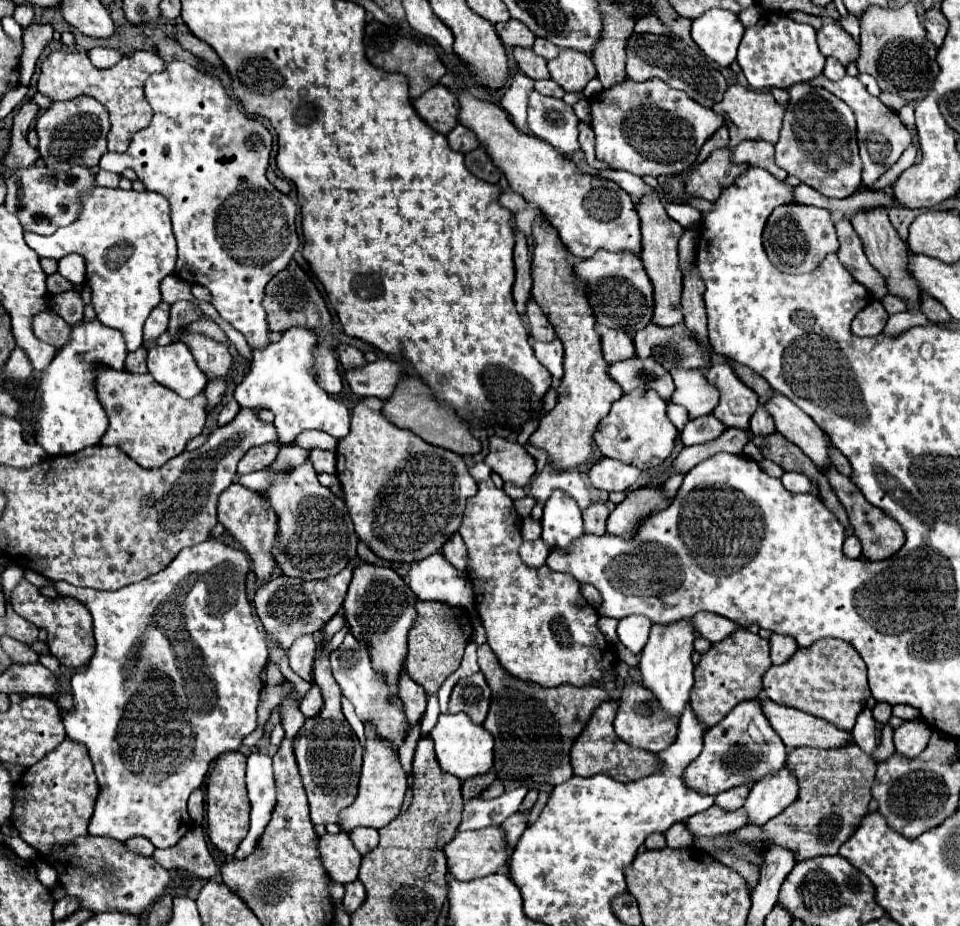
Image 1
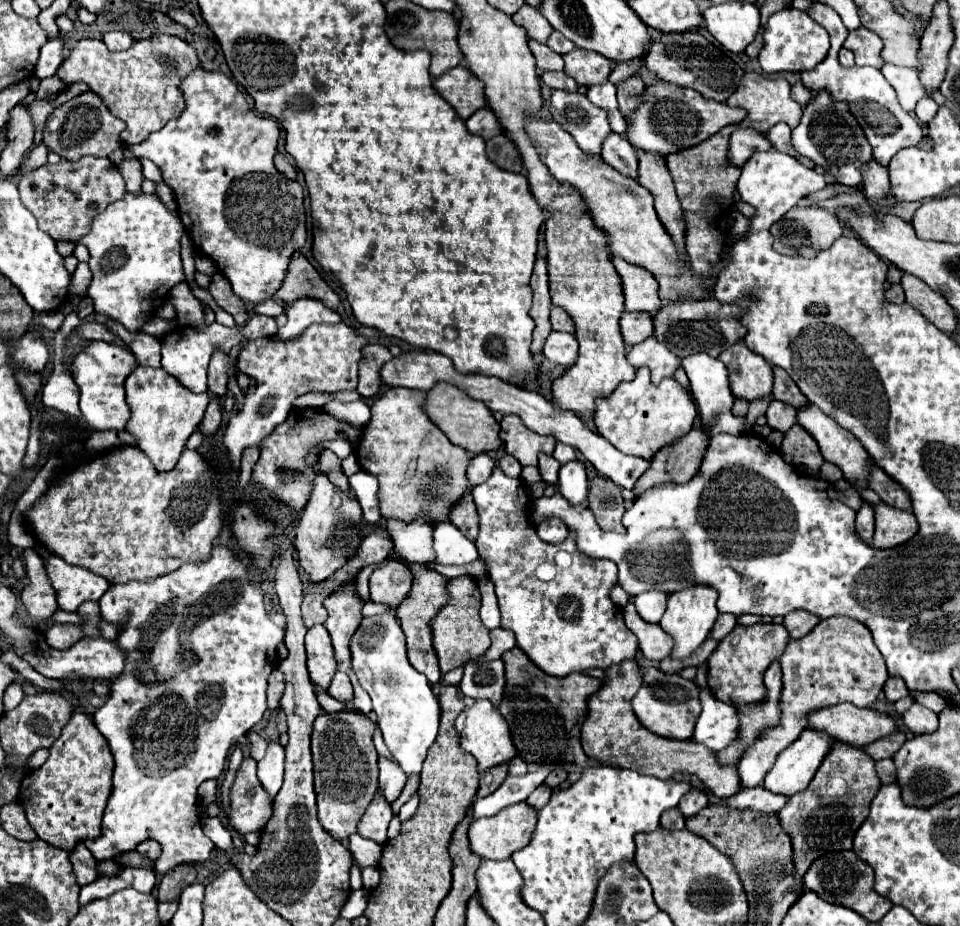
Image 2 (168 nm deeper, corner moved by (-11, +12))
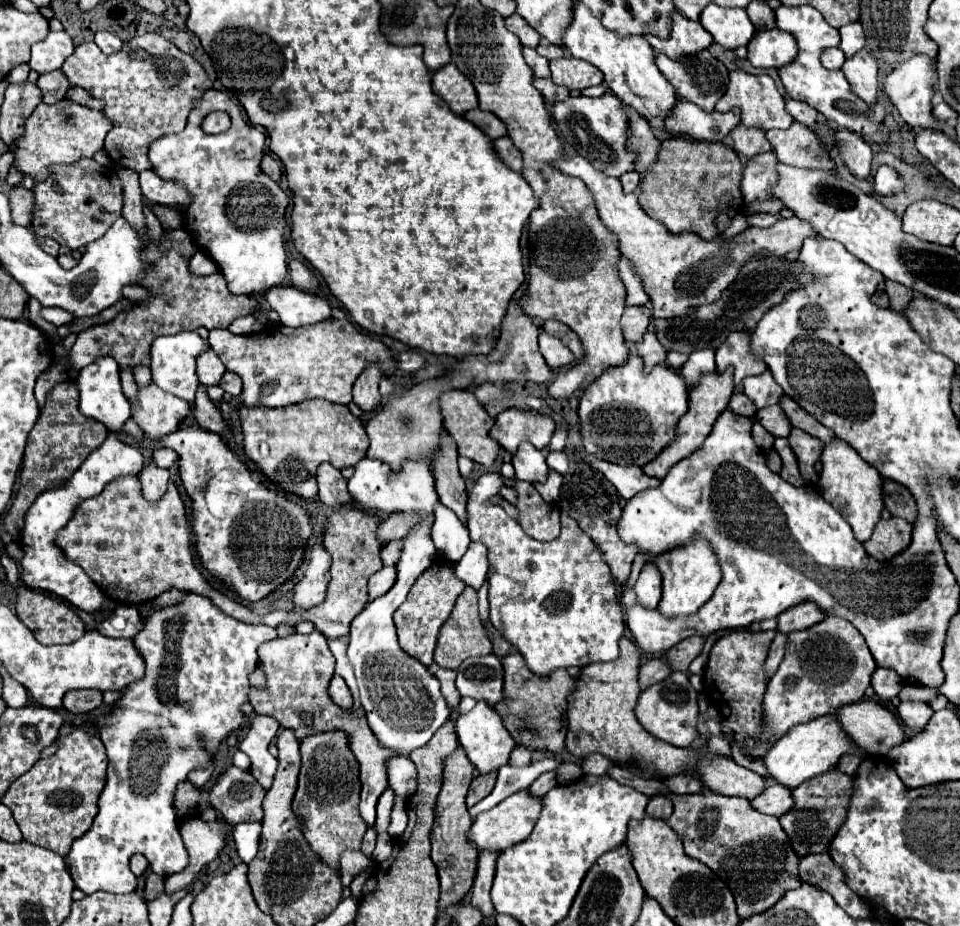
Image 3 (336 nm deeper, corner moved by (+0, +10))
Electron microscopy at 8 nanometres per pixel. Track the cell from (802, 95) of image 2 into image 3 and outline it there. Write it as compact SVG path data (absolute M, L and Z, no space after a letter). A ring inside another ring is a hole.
M788 100L786 102L786 112L796 120L796 122L802 122L804 126L812 128L816 124L816 116L818 112L814 108L810 108L806 102L800 102L800 100Z

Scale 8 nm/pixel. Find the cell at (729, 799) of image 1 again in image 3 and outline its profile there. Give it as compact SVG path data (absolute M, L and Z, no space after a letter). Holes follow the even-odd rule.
M826 616L812 628L792 632L786 642L784 660L776 674L770 678L764 694L762 732L758 738L744 740L744 754L750 756L758 744L772 746L780 736L788 734L788 730L798 724L810 722L824 714L832 714L844 704L862 700L874 670L876 662L866 646L866 640L850 622L842 618Z

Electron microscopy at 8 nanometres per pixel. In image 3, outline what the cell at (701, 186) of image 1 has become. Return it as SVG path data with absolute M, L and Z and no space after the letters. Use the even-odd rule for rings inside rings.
M738 124L728 134L728 138L732 140L732 148L740 158L752 158L756 154L772 150L770 142L764 136L764 130L760 130L760 128L746 128L746 126Z

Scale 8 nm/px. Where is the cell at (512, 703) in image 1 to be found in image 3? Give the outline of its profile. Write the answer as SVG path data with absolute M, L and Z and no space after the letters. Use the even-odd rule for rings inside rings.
M510 652L502 656L502 666L504 666L504 698L494 706L494 710L502 716L502 722L510 732L510 736L514 738L516 746L524 746L532 752L536 750L542 752L548 750L554 754L564 752L568 722L560 718L566 716L568 696L574 692L576 686L574 678L566 670L556 670L550 676L536 676L526 668L524 658L518 652ZM554 708L558 720L554 720Z

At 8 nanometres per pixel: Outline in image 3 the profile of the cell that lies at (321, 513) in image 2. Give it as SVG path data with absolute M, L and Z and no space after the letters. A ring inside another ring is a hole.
M322 542L310 546L310 558L304 576L298 580L294 590L294 604L300 608L312 608L324 600L326 584L330 580L330 554Z

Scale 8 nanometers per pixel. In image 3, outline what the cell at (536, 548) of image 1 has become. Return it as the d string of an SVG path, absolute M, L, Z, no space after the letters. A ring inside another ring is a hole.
M516 480L514 488L518 490L518 504L516 504L520 510L518 524L524 528L524 532L530 534L534 540L542 542L558 538L560 508L556 504L544 502L530 482Z

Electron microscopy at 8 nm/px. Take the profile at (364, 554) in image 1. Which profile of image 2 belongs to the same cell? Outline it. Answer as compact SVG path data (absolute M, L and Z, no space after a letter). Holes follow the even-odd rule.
M411 566L413 572L413 588L409 596L399 604L397 618L401 622L401 628L407 636L407 654L411 664L423 672L431 684L437 684L441 680L441 668L435 654L435 648L431 644L431 620L437 616L437 612L447 604L447 578L439 572L427 568L427 566Z

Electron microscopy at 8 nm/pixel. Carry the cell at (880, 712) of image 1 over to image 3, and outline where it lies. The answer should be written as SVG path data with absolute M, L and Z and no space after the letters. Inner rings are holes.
M876 668L876 672L872 674L872 688L880 700L896 698L902 686L904 686L904 680L888 668Z

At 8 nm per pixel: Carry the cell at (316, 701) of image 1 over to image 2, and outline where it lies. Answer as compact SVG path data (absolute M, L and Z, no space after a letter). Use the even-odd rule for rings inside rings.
M341 670L335 672L333 682L331 682L327 692L329 692L329 696L333 696L339 702L351 702L353 700L353 686L349 682L349 676L345 672L341 672Z

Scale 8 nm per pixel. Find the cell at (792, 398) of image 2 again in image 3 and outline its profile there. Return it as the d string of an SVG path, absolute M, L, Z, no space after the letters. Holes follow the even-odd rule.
M780 396L780 406L782 406L782 410L786 412L786 416L788 416L788 420L792 422L792 426L796 426L796 428L800 428L800 430L804 430L804 432L808 432L810 436L816 436L818 440L832 440L834 438L834 434L828 430L828 428L824 428L816 418L812 418L812 414L808 414L804 408L800 408L790 396Z

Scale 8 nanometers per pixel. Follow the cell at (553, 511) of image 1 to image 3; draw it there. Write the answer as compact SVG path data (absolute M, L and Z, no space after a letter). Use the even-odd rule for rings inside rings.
M550 452L550 454L546 456L546 462L548 462L548 466L550 466L552 470L556 470L556 472L562 474L562 476L566 476L566 474L570 472L570 464L568 464L568 458L566 458L564 452Z

